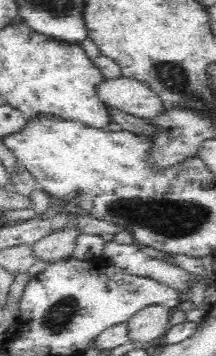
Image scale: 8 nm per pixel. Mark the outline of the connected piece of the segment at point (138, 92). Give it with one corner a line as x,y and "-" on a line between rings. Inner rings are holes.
120,77
107,80
100,85
97,94
111,109
118,109
144,121
158,119
165,113
165,105
160,96
132,79

